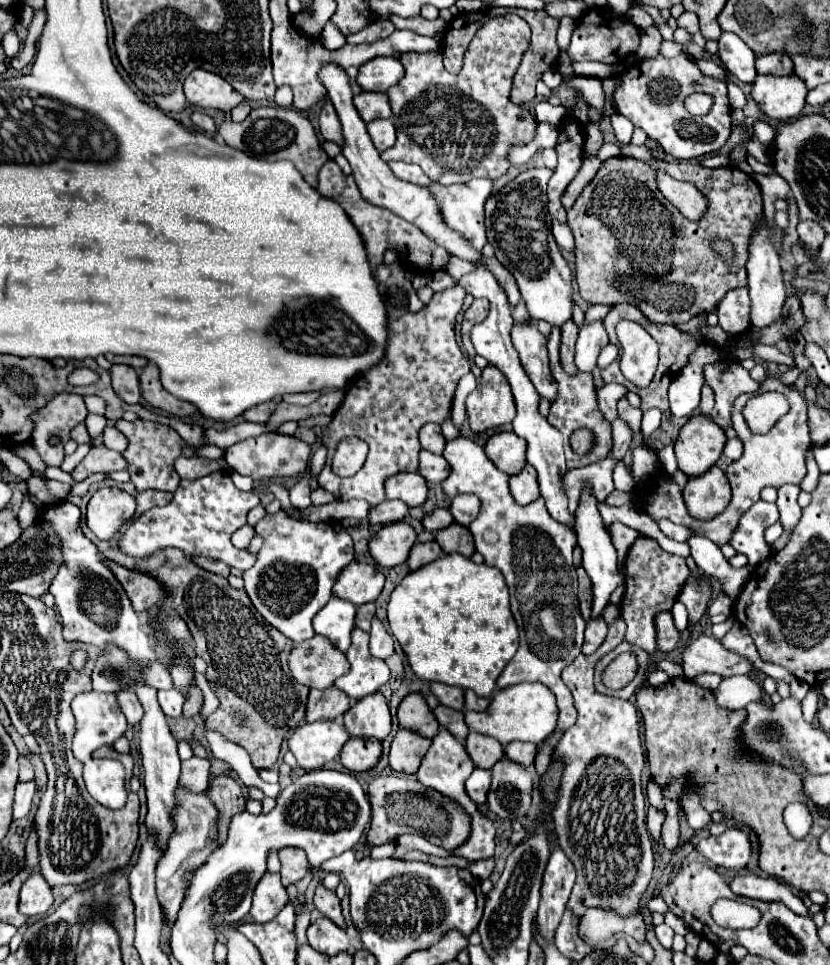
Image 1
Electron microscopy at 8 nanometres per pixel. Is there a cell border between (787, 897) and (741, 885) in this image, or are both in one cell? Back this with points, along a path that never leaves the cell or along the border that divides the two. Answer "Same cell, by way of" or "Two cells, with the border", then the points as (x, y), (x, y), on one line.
Same cell, by way of (748, 892)

